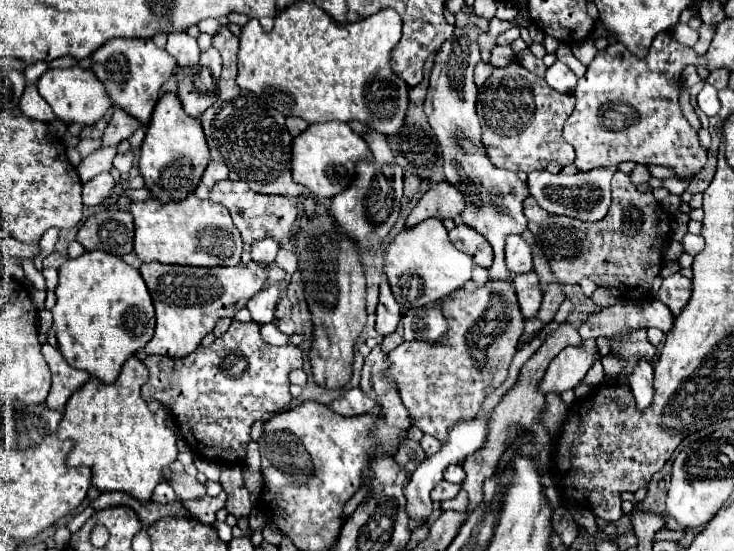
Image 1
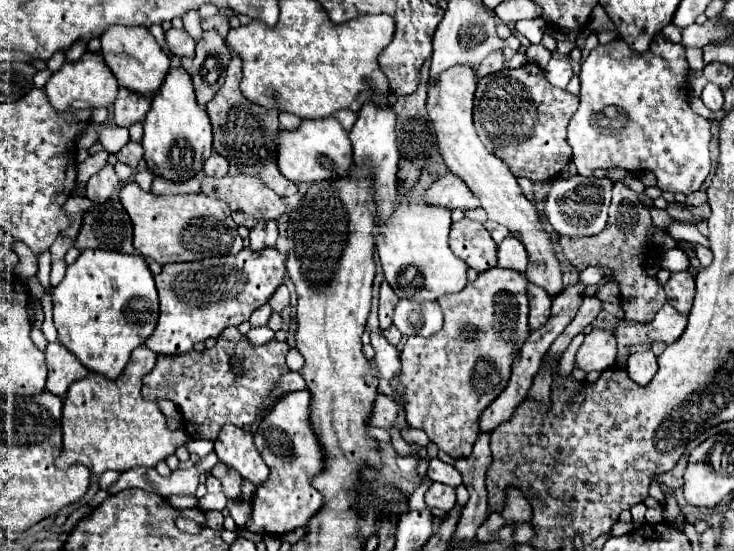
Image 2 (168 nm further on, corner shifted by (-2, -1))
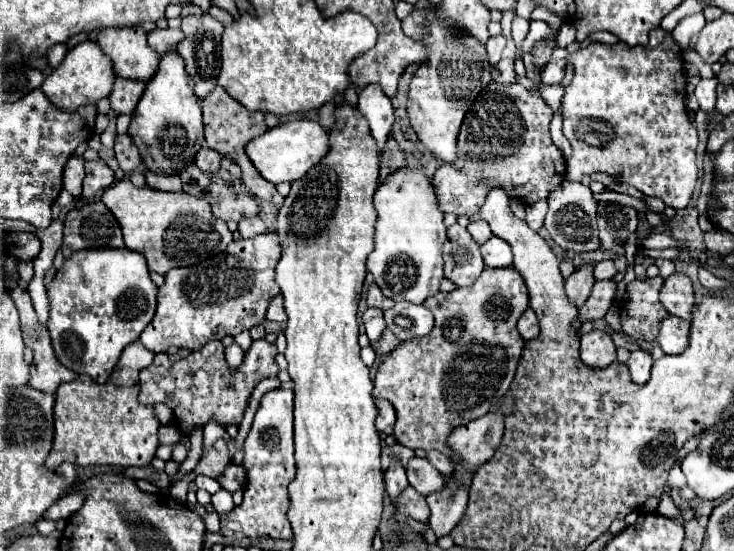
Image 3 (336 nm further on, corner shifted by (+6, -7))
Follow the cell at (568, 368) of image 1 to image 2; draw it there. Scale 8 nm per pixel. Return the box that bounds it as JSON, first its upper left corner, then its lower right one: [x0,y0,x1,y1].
[575,328,617,372]

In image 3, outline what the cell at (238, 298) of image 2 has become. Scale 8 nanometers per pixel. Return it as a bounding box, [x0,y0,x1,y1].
[139,234,281,354]

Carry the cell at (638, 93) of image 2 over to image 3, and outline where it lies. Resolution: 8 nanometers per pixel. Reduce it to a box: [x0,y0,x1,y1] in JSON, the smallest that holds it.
[561,28,697,210]

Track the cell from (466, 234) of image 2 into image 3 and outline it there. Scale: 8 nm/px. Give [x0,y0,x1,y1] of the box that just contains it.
[443,224,485,286]

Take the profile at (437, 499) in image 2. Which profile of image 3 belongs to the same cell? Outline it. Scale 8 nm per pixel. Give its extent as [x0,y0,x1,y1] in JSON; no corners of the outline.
[397,486,429,522]

